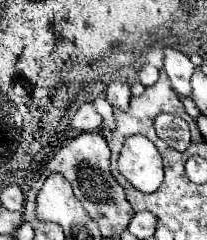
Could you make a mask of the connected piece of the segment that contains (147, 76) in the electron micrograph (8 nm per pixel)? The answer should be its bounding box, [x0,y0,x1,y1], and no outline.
[139,64,159,86]

